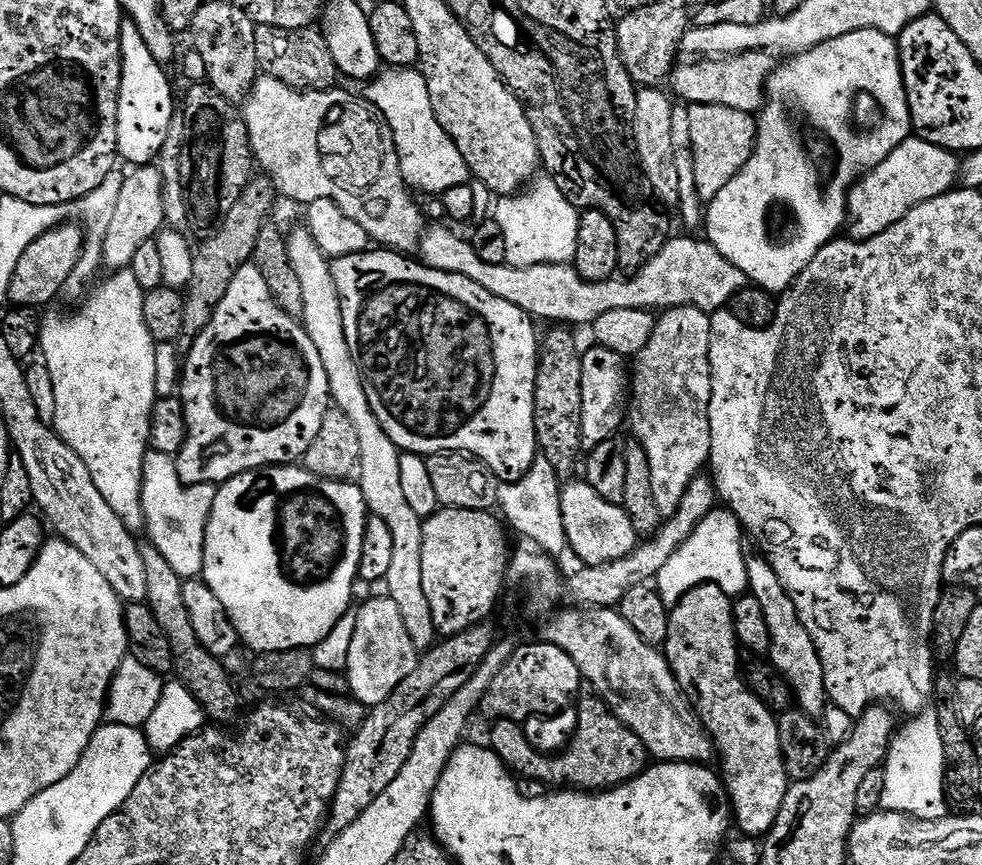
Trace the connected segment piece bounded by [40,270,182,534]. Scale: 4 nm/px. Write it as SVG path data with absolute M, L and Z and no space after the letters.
M116 270L109 280L104 280L88 296L80 312L73 316L56 316L45 323L40 337L43 363L50 370L54 382L55 413L52 427L86 462L98 494L106 498L110 510L122 518L133 534L145 531L144 527L144 459L150 450L150 418L157 399L170 397L179 387L180 352L174 342L156 343L146 330L142 314L145 290L138 286L138 278L130 270Z

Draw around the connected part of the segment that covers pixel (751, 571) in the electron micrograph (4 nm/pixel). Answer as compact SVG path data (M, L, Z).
M749 555L748 562L748 592L762 606L762 614L766 614L766 626L770 629L770 659L772 665L784 675L786 682L792 688L794 704L801 712L810 717L823 717L825 708L830 701L826 690L826 678L822 674L822 658L818 658L818 650L810 638L810 630L802 626L802 618L798 618L798 610L794 602L790 602L790 594L778 574L769 566L763 555Z

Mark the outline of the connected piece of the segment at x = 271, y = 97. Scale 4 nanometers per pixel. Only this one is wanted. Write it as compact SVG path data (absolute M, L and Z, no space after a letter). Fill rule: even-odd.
M261 75L252 87L252 92L248 95L248 99L243 101L242 104L242 115L244 124L248 127L248 137L250 138L250 146L252 147L255 163L258 165L259 171L276 185L277 193L281 197L296 199L305 206L319 200L333 200L346 215L354 218L354 222L358 222L358 226L362 226L362 230L366 230L369 241L376 243L377 240L380 243L377 245L383 246L388 250L395 250L401 254L415 253L420 247L420 241L424 239L426 221L418 210L417 201L414 199L413 193L408 185L404 183L404 175L400 169L400 159L398 158L396 143L394 142L394 134L376 104L371 104L363 95L355 96L352 92L343 92L342 88L337 86L328 89L327 92L310 92L286 86L286 82L282 82L273 76Z

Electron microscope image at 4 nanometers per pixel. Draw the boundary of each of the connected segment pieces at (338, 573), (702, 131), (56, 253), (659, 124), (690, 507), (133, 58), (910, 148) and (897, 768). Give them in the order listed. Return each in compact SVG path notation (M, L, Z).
M273 466L271 468L256 468L252 472L243 472L233 480L216 489L214 506L206 526L206 542L204 543L204 575L202 579L214 590L218 602L226 606L226 614L230 622L234 622L239 643L252 654L273 652L274 650L294 650L307 648L312 650L322 642L330 630L333 630L339 619L353 607L352 591L358 585L360 575L360 559L362 558L362 538L366 530L366 522L370 513L359 483L330 482L326 478L318 478L310 474L303 466Z
M693 104L690 114L690 142L694 150L694 186L701 201L710 202L750 162L756 150L758 120L753 113L730 110L730 106Z
M65 222L59 228L51 228L46 234L34 238L34 242L26 246L26 254L18 258L14 278L10 278L9 301L17 308L43 310L51 300L58 299L68 279L76 276L80 255L84 253L85 235L79 223Z
M644 86L637 91L632 129L636 153L640 159L640 168L644 172L644 177L650 182L656 199L664 205L665 209L676 210L680 207L680 195L678 194L678 166L674 163L674 141L670 118L674 100L667 91L666 93L660 91L664 90L656 86Z
M701 474L690 482L686 494L682 494L682 500L678 502L678 508L674 514L667 517L661 523L660 528L651 538L644 538L637 543L636 549L626 558L618 558L609 564L589 564L587 566L577 567L577 572L572 577L567 577L566 592L572 595L571 603L585 608L616 608L626 598L626 590L634 590L634 586L655 581L656 575L670 562L674 550L694 534L698 522L706 518L712 509L717 507L718 497L716 495L716 484L711 475Z
M124 22L120 26L120 57L122 78L118 98L118 142L116 151L119 159L131 166L148 166L159 157L174 117L178 112L178 100L172 97L172 84L168 81L165 65L154 58L150 46L142 38L138 26Z
M919 138L904 140L878 166L874 166L865 176L857 180L856 185L848 191L848 219L846 232L851 239L869 240L870 238L890 230L894 222L906 218L906 214L914 206L922 206L922 202L930 202L930 198L938 198L942 194L957 187L960 178L962 160L955 152L948 152L944 148L934 146L930 142Z
M929 706L919 713L913 724L908 724L893 735L883 765L886 790L882 790L881 809L900 812L903 816L917 816L920 820L940 820L949 815L948 794L944 790L944 751L938 722L938 711Z

